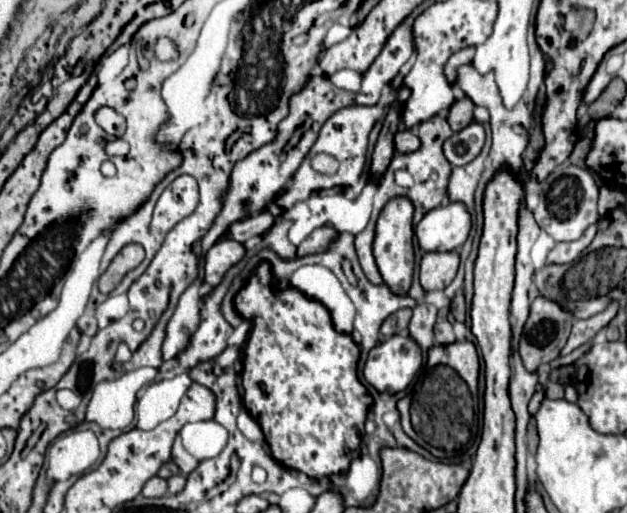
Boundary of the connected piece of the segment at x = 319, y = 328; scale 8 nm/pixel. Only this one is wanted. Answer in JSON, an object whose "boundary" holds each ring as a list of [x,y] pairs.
{"boundary":[[[262,261],[252,271],[248,281],[234,297],[238,315],[252,323],[246,349],[244,349],[244,407],[260,423],[270,453],[276,461],[282,461],[288,469],[306,473],[308,477],[328,477],[338,471],[346,471],[350,461],[360,455],[358,447],[364,435],[364,421],[372,405],[372,397],[358,381],[356,363],[360,357],[358,345],[348,333],[334,329],[330,311],[316,299],[306,297],[294,287],[280,289],[274,283],[270,263]]]}

